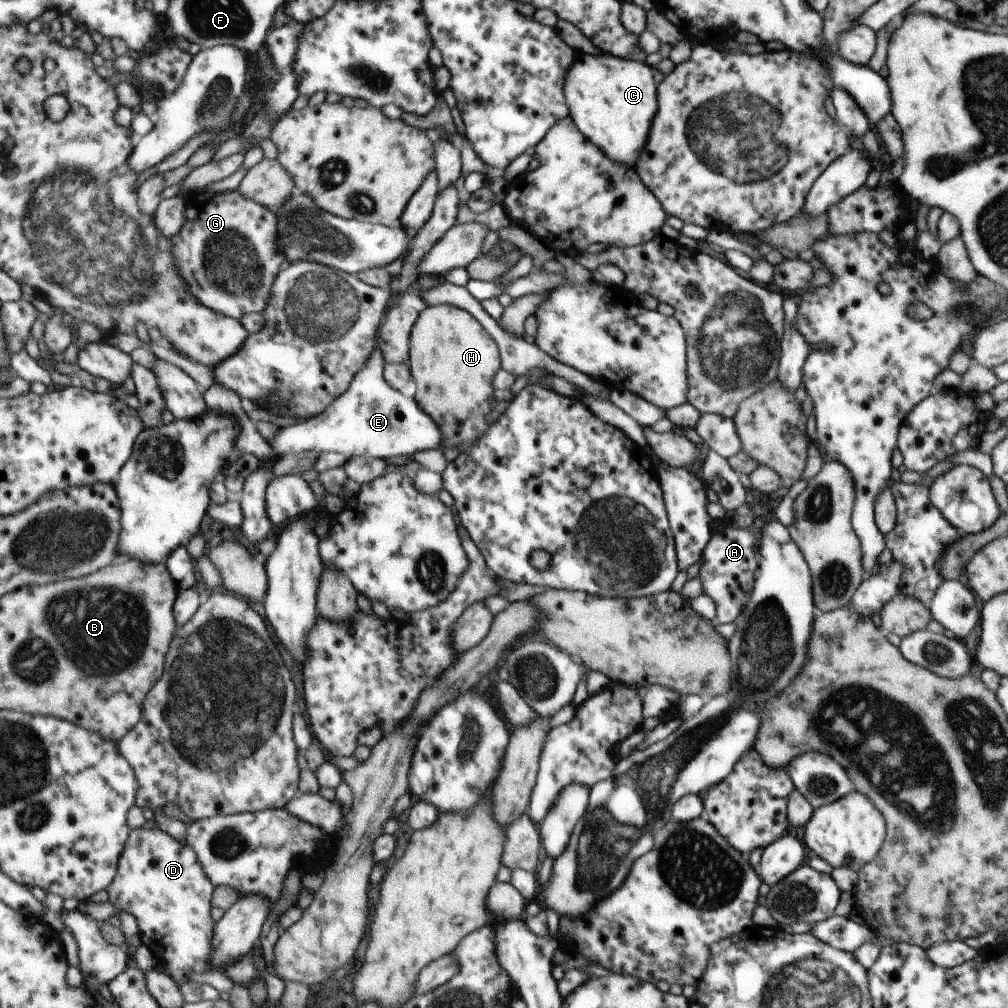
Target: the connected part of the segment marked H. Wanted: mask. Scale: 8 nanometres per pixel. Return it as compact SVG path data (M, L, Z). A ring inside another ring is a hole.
M452 304L429 306L419 316L411 338L411 370L416 383L415 400L442 432L442 449L460 448L464 451L479 437L486 434L489 425L486 416L495 408L493 378L500 368L499 345L482 324L466 310Z

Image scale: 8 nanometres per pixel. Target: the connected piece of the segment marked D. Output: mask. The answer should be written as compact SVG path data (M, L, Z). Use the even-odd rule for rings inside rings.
M158 826L158 828L153 828L152 830L148 830L148 828L133 829L131 839L128 840L127 850L124 851L123 859L119 866L119 875L116 877L115 883L112 884L108 892L109 900L114 902L120 910L124 910L135 916L140 926L139 932L142 936L142 942L152 950L159 962L168 968L168 972L170 972L172 978L175 978L178 984L184 984L184 982L190 981L190 976L192 976L194 972L205 973L212 971L212 968L214 968L214 962L212 962L212 960L215 954L214 938L217 923L214 922L214 918L212 918L212 908L215 907L213 905L213 899L216 890L217 886L212 882L212 878L208 876L204 864L200 862L200 858L198 858L198 854L196 854L196 849L192 845L182 844L180 840L176 840L175 836L164 832L164 830Z

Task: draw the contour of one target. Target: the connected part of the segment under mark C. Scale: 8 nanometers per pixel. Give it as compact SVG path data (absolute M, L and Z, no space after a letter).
M579 52L566 74L564 85L569 116L612 160L632 168L644 153L652 120L658 110L658 83L655 68L639 60Z

